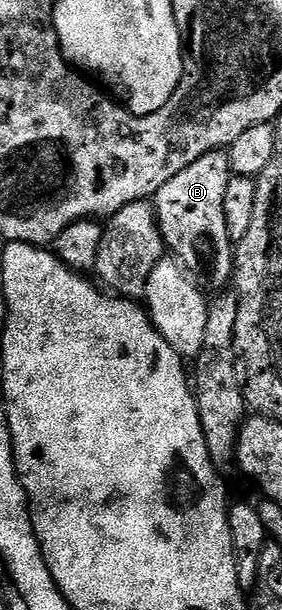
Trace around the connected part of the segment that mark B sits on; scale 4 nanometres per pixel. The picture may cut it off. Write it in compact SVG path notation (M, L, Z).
M228 152L208 153L191 167L183 167L175 179L167 179L152 198L151 204L164 248L186 270L198 273L215 288L230 284L233 276L234 246L231 244L224 223L223 197L231 178Z

